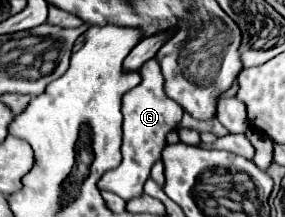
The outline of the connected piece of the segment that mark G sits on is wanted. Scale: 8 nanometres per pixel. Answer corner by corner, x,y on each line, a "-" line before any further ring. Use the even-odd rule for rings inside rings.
156,59
146,61
138,69
142,83
136,85
132,91
128,91
122,99
122,115
124,115
124,141
122,141
122,163
106,171
102,179
98,181
100,191
110,191
122,197
124,201
130,201
134,197
142,195
142,187
146,179
150,177
152,165
160,159
162,149
166,147
166,135
168,131
176,129
182,119
182,107
178,107
166,93
164,93
164,77
158,67

